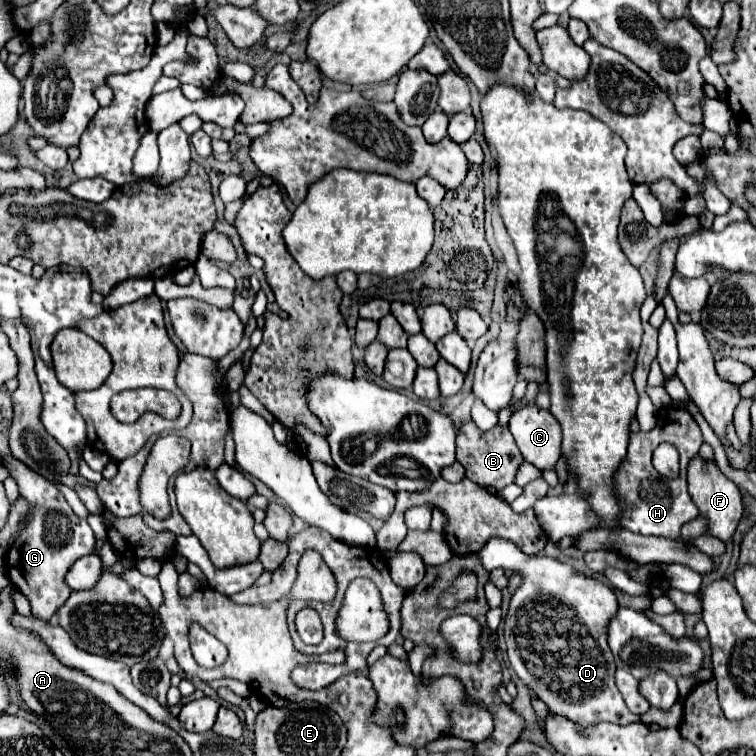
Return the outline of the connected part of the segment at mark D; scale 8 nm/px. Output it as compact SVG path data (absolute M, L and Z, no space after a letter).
M490 538L482 550L476 552L482 566L490 572L494 568L516 570L522 578L520 586L516 588L510 608L504 620L504 638L508 646L508 658L520 680L536 692L536 696L556 714L570 718L582 726L590 726L596 722L612 722L612 724L632 724L640 722L640 716L632 714L622 694L614 684L614 658L606 644L606 626L608 620L616 616L618 602L614 592L602 584L600 580L588 578L582 572L576 572L570 564L564 564L550 556L536 556L524 554L514 542L504 538Z

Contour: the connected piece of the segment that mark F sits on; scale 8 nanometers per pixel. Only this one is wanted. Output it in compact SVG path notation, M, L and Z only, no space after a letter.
M696 456L688 464L688 492L700 516L706 518L706 536L714 536L722 542L728 542L742 518L742 496L738 486L732 480L728 480L714 462L706 462L700 456Z

